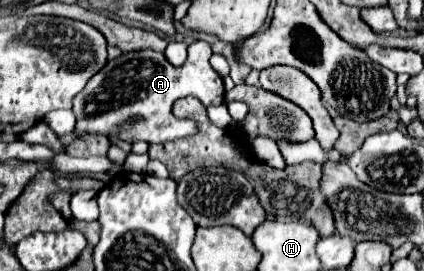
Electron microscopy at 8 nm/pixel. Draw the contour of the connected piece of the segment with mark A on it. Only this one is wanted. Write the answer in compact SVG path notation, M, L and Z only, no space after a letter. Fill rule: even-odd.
M195 40L189 44L189 56L183 66L173 66L165 54L155 50L137 50L125 52L115 60L109 60L107 66L87 82L83 92L73 100L73 112L77 116L77 126L71 134L61 136L63 144L73 142L79 134L97 132L97 134L117 134L127 142L145 140L145 142L167 142L199 132L197 122L179 120L173 116L171 106L181 96L195 96L203 104L221 104L225 96L221 76L211 68L211 46L207 42ZM141 116L141 122L131 118Z

